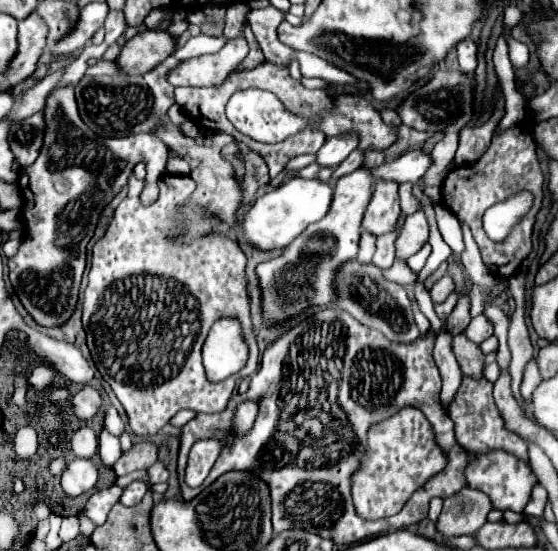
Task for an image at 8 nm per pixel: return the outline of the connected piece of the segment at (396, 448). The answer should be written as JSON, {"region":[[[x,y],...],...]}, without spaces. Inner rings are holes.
{"region":[[[407,407],[395,413],[395,417],[371,425],[365,455],[351,475],[351,497],[357,513],[363,519],[383,519],[399,513],[405,501],[425,485],[429,477],[439,473],[445,463],[445,453],[435,443],[431,425],[419,409]]]}

